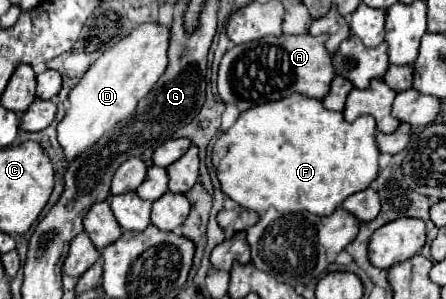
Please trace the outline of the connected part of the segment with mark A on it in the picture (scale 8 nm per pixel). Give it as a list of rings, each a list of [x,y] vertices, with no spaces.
[[[269,36],[257,42],[233,46],[225,52],[219,64],[219,96],[225,104],[235,104],[239,110],[249,110],[253,106],[261,106],[267,102],[275,102],[281,98],[291,96],[293,92],[305,94],[309,98],[323,100],[329,90],[331,82],[337,76],[333,66],[333,56],[325,48],[327,36]]]

